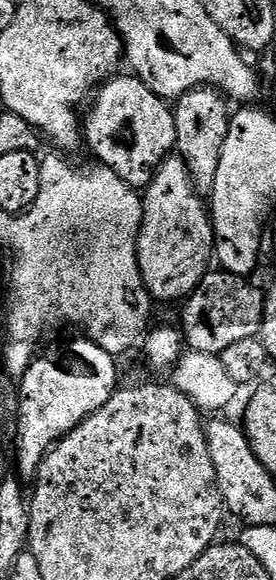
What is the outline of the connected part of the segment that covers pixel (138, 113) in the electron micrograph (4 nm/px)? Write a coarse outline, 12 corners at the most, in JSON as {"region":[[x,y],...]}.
{"region":[[133,73],[93,96],[84,143],[145,189],[178,146],[171,104]]}

